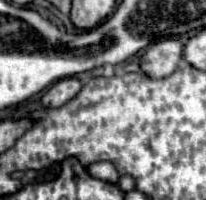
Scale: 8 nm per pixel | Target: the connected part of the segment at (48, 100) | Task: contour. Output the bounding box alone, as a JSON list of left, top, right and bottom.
[42,78,82,108]

